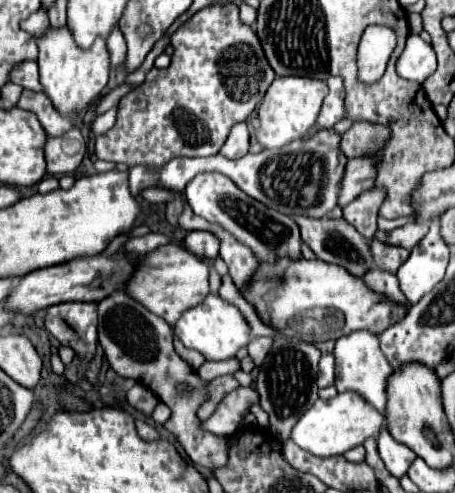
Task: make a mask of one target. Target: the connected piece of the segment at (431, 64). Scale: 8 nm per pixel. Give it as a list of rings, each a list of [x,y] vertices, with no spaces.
[[[411,34],[407,38],[407,46],[397,60],[397,74],[401,78],[423,82],[437,68],[437,58],[431,48],[419,34]]]

